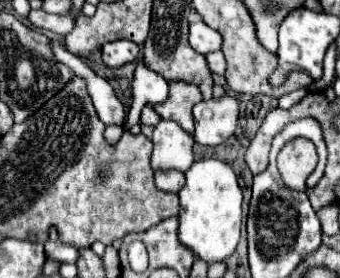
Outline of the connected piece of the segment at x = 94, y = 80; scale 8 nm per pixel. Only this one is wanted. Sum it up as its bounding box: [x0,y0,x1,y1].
[52,41,124,125]

